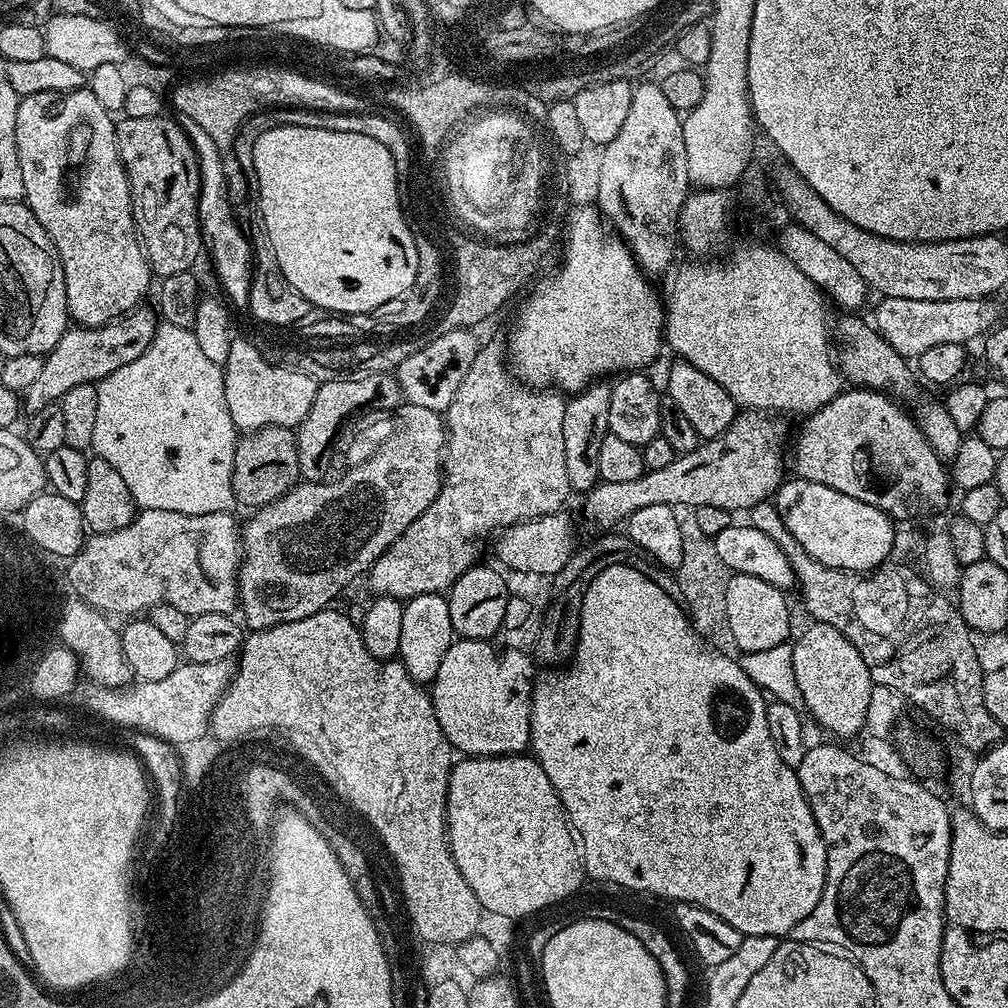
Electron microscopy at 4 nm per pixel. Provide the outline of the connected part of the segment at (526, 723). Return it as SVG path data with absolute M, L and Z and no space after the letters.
M456 638L446 651L446 656L430 683L430 695L434 714L438 718L438 726L442 726L442 734L449 745L465 757L520 754L529 747L532 739L530 714L534 683L533 657L529 653L528 657L526 653L519 652L516 648L508 648L505 652L496 653L492 646L487 640Z

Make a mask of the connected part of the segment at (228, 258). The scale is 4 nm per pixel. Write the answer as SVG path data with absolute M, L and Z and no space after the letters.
M180 116L178 123L194 146L200 162L200 238L206 249L206 256L212 259L212 268L216 271L217 282L220 283L219 291L226 297L227 303L233 309L247 309L254 271L254 253L249 237L240 229L240 224L232 213L234 205L228 200L227 182L223 178L218 147L214 146L213 139L190 118Z

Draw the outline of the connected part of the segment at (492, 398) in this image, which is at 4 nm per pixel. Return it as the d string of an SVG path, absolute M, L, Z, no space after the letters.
M481 343L477 350L477 357L470 365L462 386L454 393L454 400L446 411L446 451L442 457L442 483L440 493L426 506L424 513L392 543L387 550L375 560L366 573L366 581L373 588L376 596L393 596L396 600L408 601L416 595L447 593L452 583L465 572L473 567L476 560L475 540L484 536L487 532L495 533L497 530L509 528L511 524L518 524L522 520L533 520L539 516L545 516L551 512L561 511L565 507L568 495L573 491L570 486L570 478L566 478L566 445L562 443L562 414L566 400L559 391L537 390L516 379L506 363L506 352L503 347L496 344Z

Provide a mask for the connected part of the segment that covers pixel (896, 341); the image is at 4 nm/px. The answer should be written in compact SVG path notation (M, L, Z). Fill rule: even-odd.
M883 297L876 308L875 327L898 354L907 360L917 359L926 350L933 346L945 345L949 342L955 344L968 344L970 340L981 339L987 335L998 323L998 306L995 299L980 297L978 299L943 299L942 302L923 301L922 299Z

